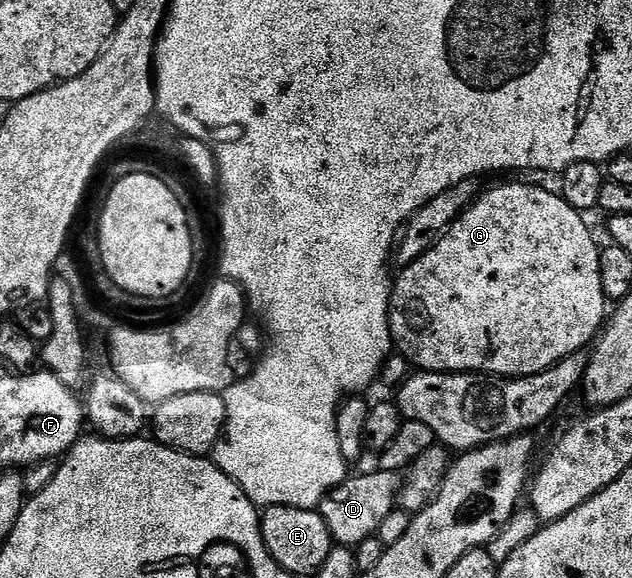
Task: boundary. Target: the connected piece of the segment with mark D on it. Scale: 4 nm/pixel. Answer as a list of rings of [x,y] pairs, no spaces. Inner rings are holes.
[[[373,471],[349,476],[342,484],[336,485],[320,500],[318,512],[330,531],[333,542],[338,545],[355,547],[368,537],[379,534],[386,515],[390,515],[400,496],[401,474],[390,471]]]

